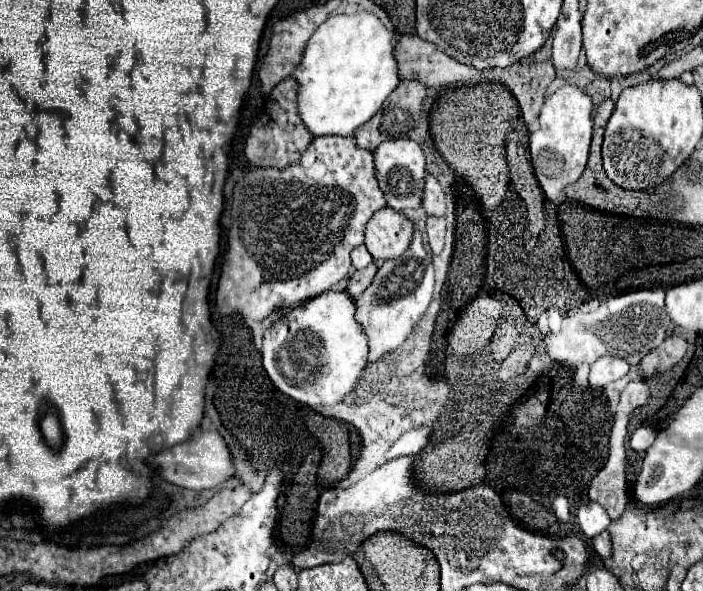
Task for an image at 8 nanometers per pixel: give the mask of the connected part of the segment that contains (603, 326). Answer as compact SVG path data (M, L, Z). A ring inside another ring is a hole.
M648 288L648 290L634 290L622 296L608 298L608 306L602 304L598 310L588 314L576 314L562 320L560 332L546 332L542 336L544 350L550 358L568 362L578 366L582 362L592 364L600 356L618 356L626 360L630 366L636 366L642 356L648 354L654 344L662 344L664 332L670 324L670 316L664 306L664 290L662 288ZM644 306L652 306L656 310L644 310Z

